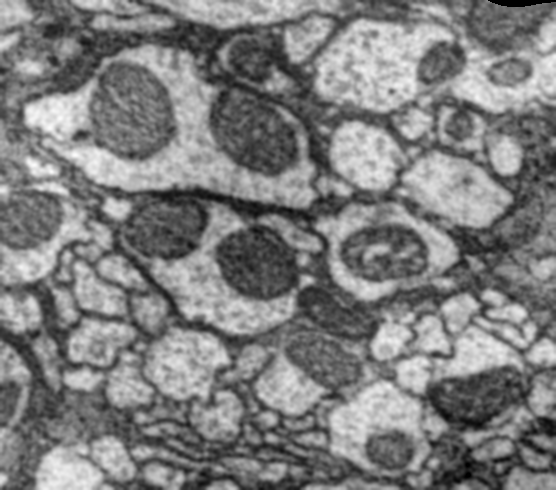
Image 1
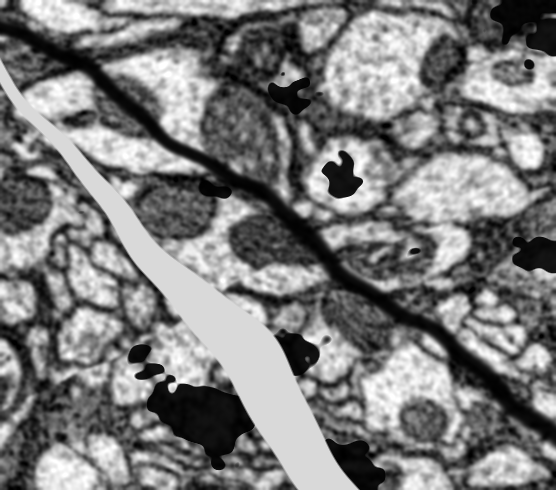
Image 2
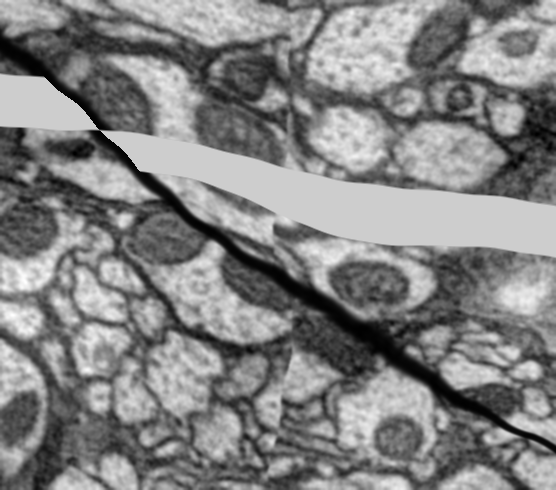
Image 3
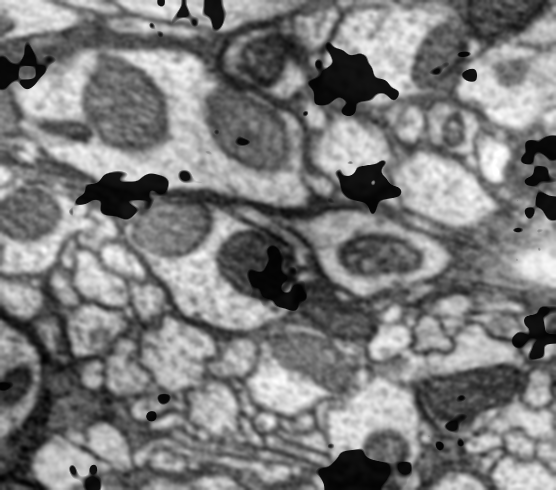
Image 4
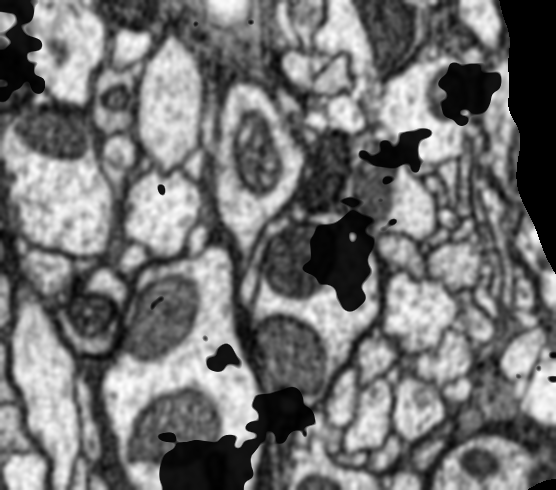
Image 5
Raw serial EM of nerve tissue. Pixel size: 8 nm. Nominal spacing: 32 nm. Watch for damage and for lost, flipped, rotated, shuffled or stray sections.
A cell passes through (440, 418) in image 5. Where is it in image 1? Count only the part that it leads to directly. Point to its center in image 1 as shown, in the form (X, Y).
(95, 342)

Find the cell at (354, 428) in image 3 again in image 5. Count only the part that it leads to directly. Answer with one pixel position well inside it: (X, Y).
(427, 114)

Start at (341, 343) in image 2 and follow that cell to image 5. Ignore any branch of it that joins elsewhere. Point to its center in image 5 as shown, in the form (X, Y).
(412, 212)

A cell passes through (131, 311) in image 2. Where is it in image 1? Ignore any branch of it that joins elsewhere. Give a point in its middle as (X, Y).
(150, 311)

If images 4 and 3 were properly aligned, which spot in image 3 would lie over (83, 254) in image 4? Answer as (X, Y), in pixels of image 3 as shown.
(80, 268)

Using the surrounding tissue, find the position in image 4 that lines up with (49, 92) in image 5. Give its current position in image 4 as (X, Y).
(477, 55)

